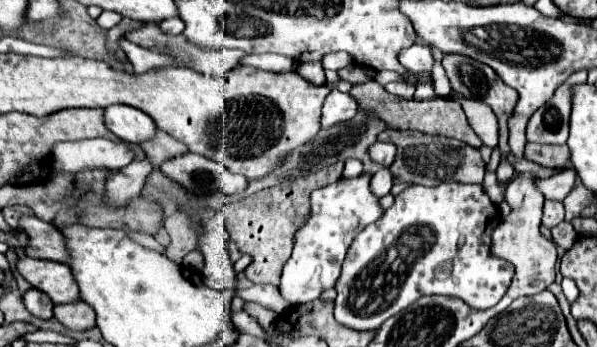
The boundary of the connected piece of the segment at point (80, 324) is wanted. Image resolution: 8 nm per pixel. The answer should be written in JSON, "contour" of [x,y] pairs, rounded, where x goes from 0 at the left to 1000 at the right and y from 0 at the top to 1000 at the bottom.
{"contour":[[[126,867],[126,873],[109,873],[109,879],[92,879],[89,885],[92,919],[99,919],[112,948],[126,948],[126,954],[142,954],[159,942],[159,902],[156,890],[139,873],[139,867]]]}

